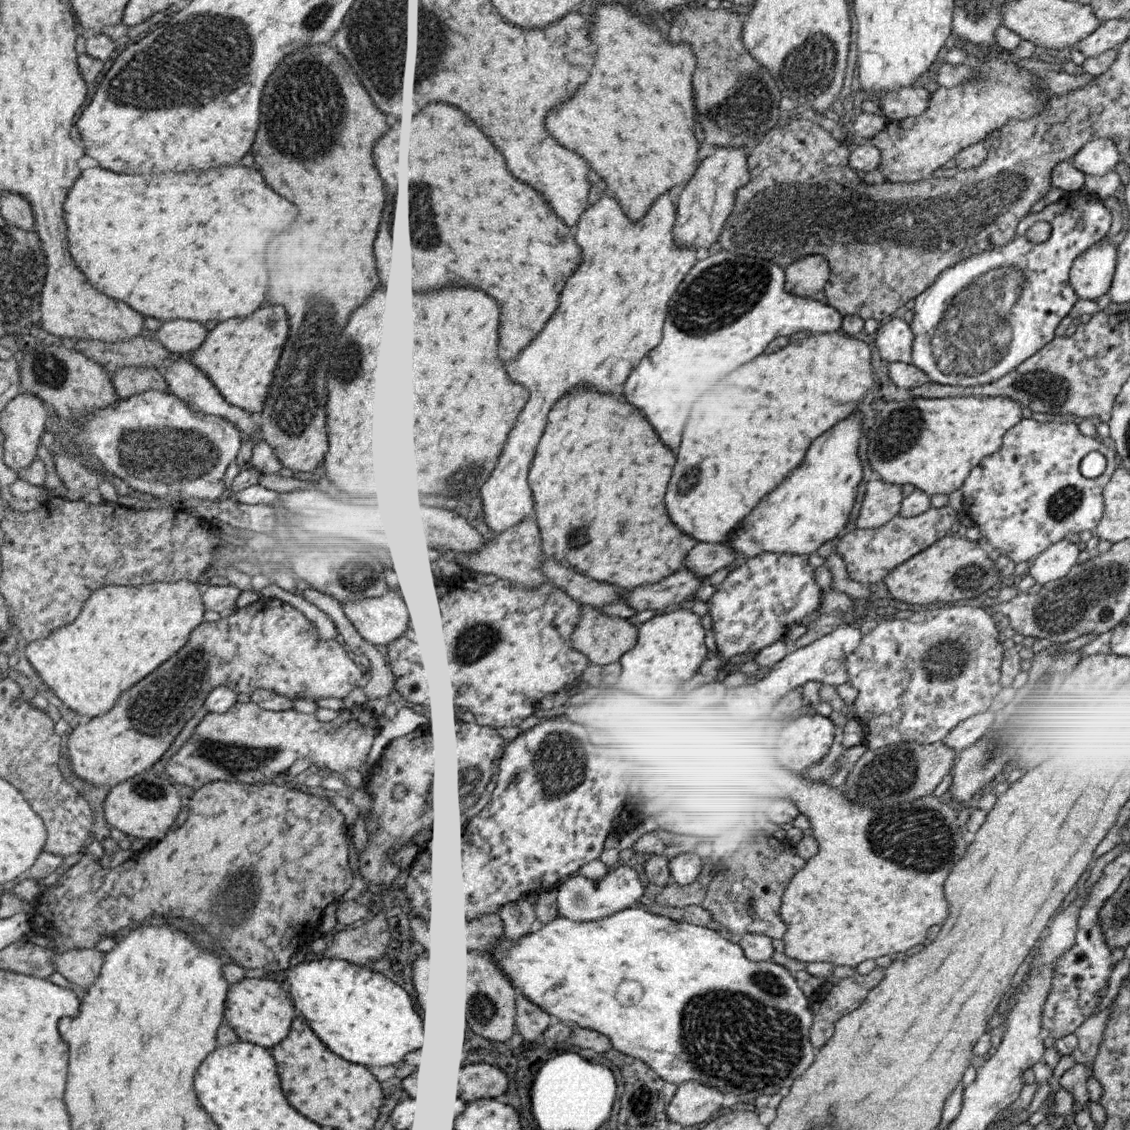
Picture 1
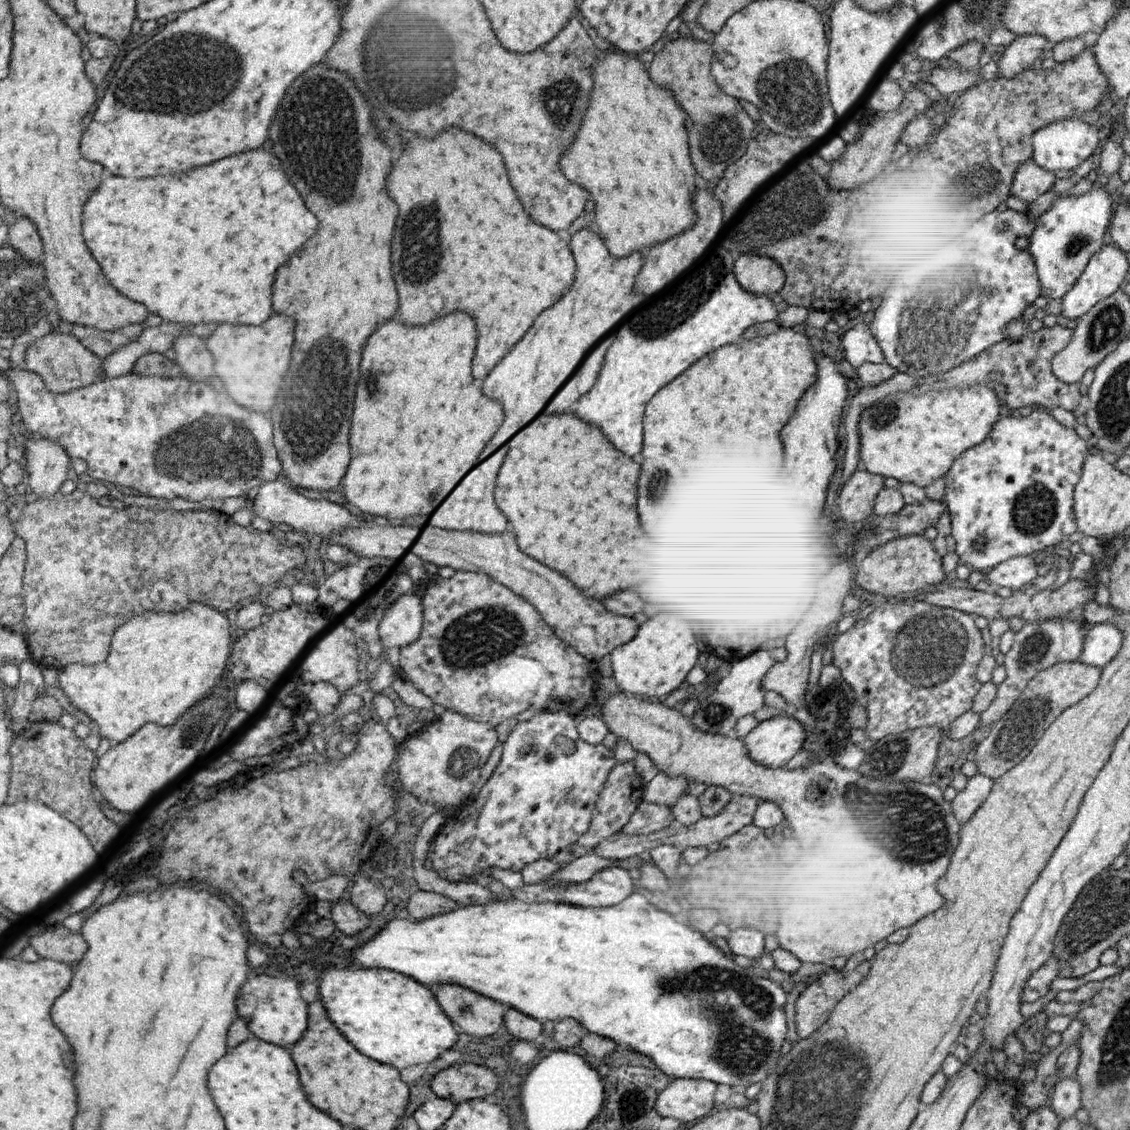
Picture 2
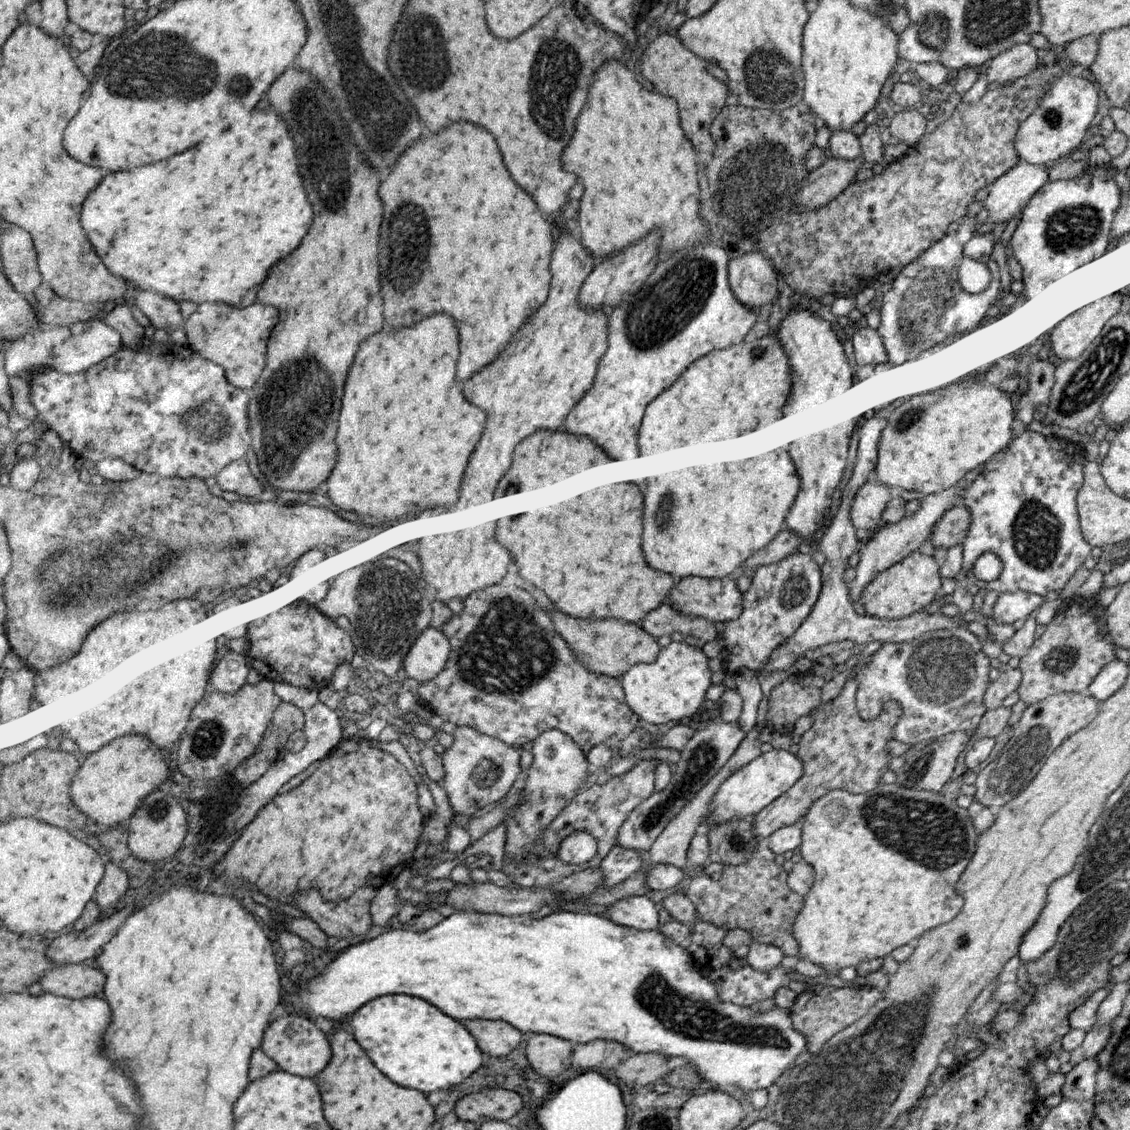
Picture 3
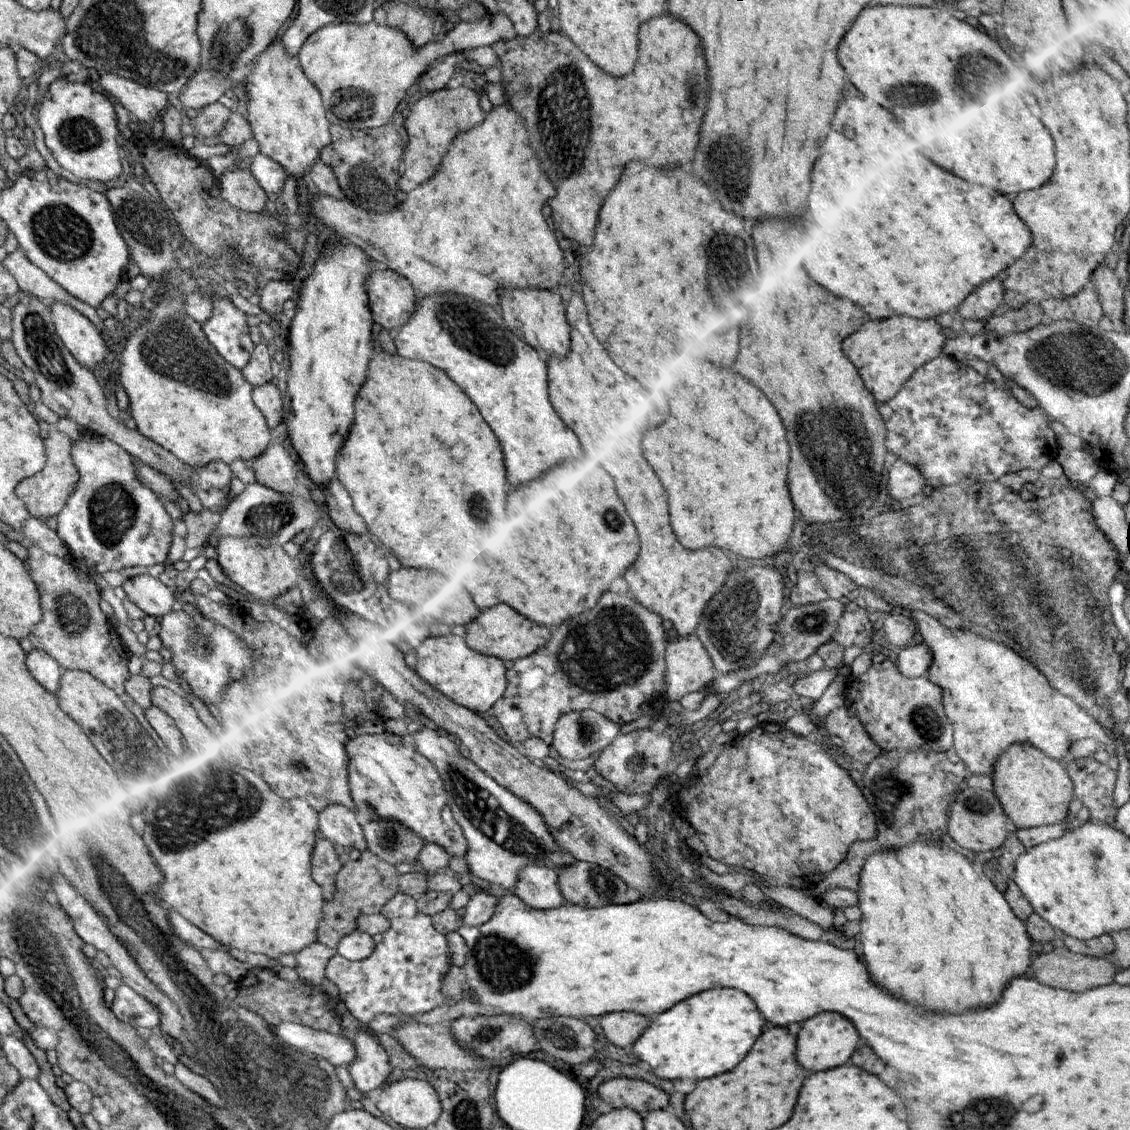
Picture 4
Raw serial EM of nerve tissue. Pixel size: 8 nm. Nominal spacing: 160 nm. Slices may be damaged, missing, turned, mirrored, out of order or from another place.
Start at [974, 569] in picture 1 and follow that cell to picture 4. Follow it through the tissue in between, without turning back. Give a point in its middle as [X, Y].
[257, 565]

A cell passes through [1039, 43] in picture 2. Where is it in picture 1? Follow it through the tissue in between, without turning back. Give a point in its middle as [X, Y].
[1112, 34]

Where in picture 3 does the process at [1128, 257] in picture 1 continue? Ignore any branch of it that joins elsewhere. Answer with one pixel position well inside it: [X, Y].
[1070, 339]

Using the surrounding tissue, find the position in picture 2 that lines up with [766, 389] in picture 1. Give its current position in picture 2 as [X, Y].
[733, 381]

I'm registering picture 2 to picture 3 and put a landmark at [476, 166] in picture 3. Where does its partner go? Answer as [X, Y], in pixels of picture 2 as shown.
[490, 193]

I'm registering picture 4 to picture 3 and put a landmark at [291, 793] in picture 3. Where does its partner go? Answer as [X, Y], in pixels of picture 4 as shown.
[836, 788]

